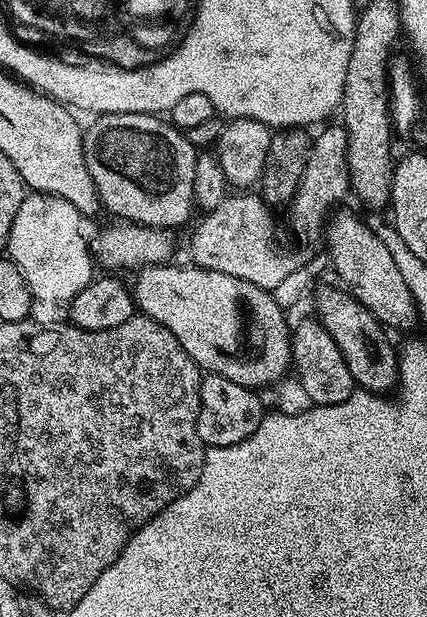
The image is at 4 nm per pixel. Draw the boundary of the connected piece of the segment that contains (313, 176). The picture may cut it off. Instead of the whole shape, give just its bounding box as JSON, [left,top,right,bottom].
[290,125,349,241]

